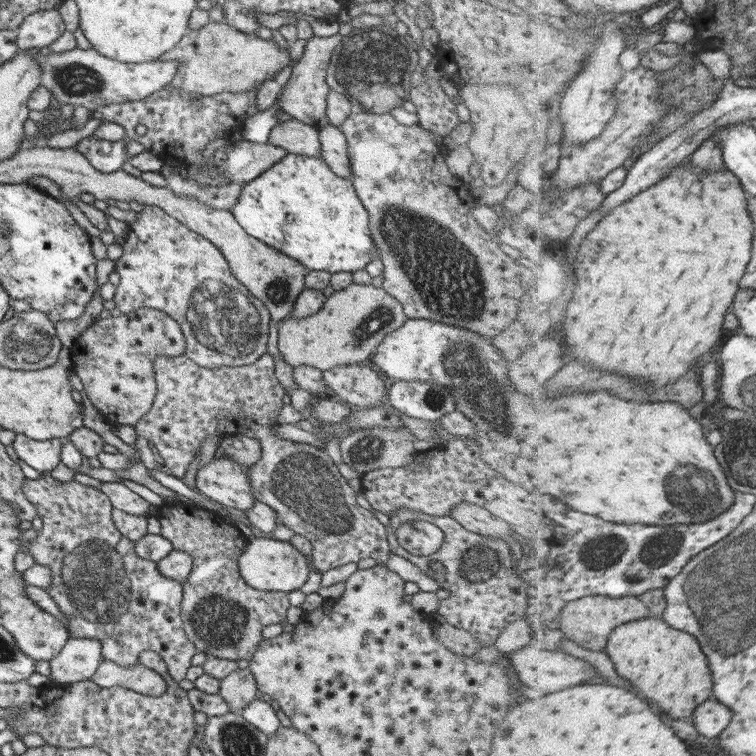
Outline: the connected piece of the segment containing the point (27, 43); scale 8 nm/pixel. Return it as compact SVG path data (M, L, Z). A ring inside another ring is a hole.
M57 10L36 11L15 30L17 50L45 51L64 31L64 23Z

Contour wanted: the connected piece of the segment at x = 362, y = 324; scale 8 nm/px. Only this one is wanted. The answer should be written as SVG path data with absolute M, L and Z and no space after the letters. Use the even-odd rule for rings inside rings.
M353 283L334 291L315 314L283 320L277 329L277 349L292 367L305 365L325 371L341 364L369 363L383 336L399 328L405 319L402 306L382 288Z

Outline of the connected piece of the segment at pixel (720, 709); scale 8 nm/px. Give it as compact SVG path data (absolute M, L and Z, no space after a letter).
M711 698L697 706L693 712L692 722L699 734L710 738L720 737L721 732L733 722L733 709L721 703L717 698Z

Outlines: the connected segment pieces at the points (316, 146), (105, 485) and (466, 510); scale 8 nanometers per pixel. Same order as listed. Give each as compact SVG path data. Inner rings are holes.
M297 119L278 122L269 132L268 143L279 146L289 154L320 157L320 140L315 127Z
M113 481L101 482L99 491L109 500L112 508L132 516L147 517L150 505L123 484Z
M463 502L449 510L448 516L465 530L478 535L491 538L506 538L513 533L505 522L494 517L485 508L477 505Z

